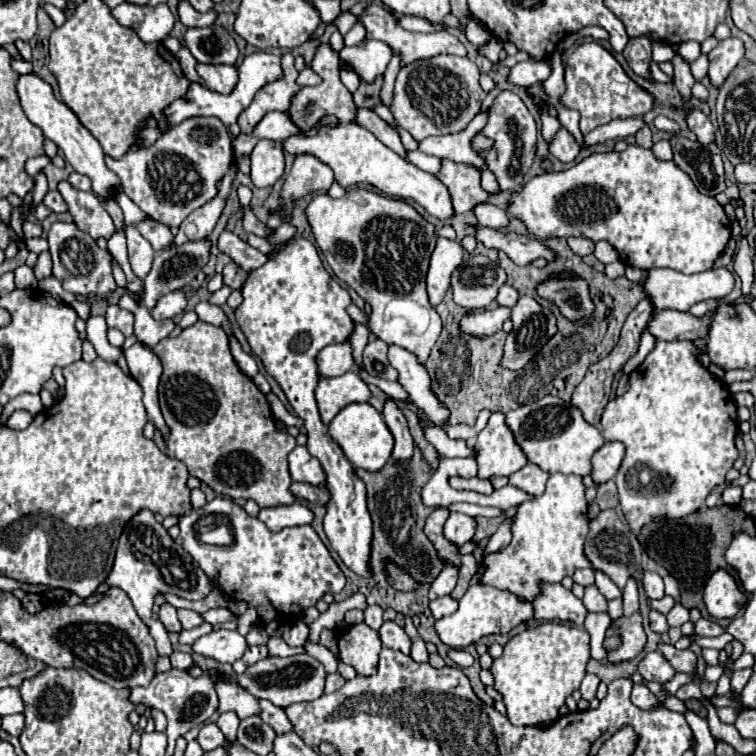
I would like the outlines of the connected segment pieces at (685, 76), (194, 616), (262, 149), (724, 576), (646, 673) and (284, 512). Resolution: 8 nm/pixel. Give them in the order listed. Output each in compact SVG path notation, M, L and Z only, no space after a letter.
M674 44L672 50L674 50L674 58L672 58L672 66L674 66L674 76L672 78L674 78L674 86L680 90L682 98L688 100L690 98L690 88L692 88L692 84L696 80L694 80L694 76L690 72L690 64L678 54L678 44Z
M178 610L178 620L182 624L182 630L192 630L204 622L204 618L192 610Z
M260 140L252 154L252 182L258 188L270 188L284 174L284 152L282 144L274 140Z
M720 568L706 582L703 601L714 618L734 618L740 604L744 604L744 594L738 590L734 576Z
M658 650L648 652L640 660L638 672L642 674L644 680L652 680L652 682L666 682L674 676L674 668L670 668L670 664L666 664L666 658Z
M302 504L292 506L278 506L278 508L262 508L258 518L272 530L278 532L286 526L302 526L312 522L312 512Z

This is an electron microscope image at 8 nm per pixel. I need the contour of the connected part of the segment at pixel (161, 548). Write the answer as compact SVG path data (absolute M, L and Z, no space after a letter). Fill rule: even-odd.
M146 508L134 514L126 522L118 540L116 560L114 560L110 576L106 578L106 584L120 586L130 596L138 616L148 626L150 636L156 640L156 648L160 656L170 656L172 646L170 646L170 638L163 624L152 618L154 596L162 592L170 592L188 600L202 600L214 590L210 578L198 568L198 564L194 564L194 558L186 550L182 550L182 546L168 534L168 530ZM172 570L180 570L180 586L184 586L184 590L178 587L178 578L172 576Z

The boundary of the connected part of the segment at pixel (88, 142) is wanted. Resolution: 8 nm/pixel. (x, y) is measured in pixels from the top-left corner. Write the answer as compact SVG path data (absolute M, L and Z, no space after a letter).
M30 72L30 74L22 74L18 78L16 90L18 90L20 102L22 102L22 108L24 108L26 116L28 116L28 120L32 124L36 124L38 128L42 128L44 136L50 138L64 152L66 162L70 162L76 172L80 172L80 174L84 174L84 176L88 176L92 180L92 190L96 194L100 194L102 198L110 198L108 190L112 186L120 184L118 176L114 176L114 172L108 170L108 166L104 162L104 152L102 152L100 142L80 124L78 116L64 102L60 102L54 96L52 86L48 82L44 82L36 72Z

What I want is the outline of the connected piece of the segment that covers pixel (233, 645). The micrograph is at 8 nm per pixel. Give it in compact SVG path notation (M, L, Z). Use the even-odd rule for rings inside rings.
M220 628L220 630L214 630L214 632L202 636L200 640L196 640L192 644L192 648L194 648L194 652L200 652L216 662L234 664L248 650L248 642L240 632Z

